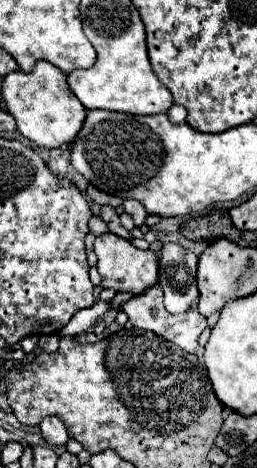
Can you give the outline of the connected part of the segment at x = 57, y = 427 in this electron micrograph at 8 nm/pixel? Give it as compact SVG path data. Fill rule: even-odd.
M59 417L43 419L39 429L41 429L41 435L47 441L47 445L65 445L69 439L67 429L65 429L63 421L59 421Z

